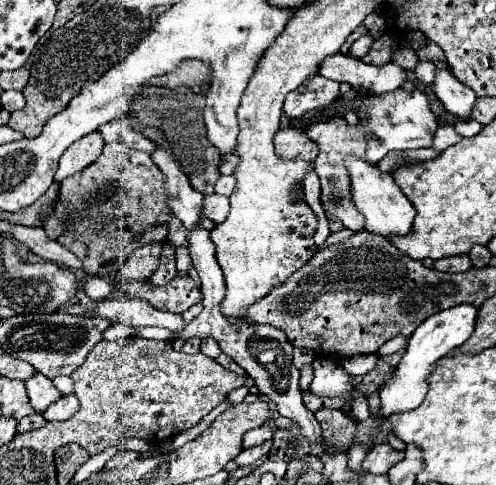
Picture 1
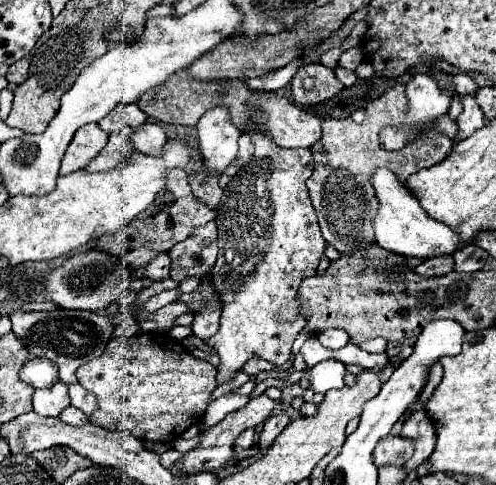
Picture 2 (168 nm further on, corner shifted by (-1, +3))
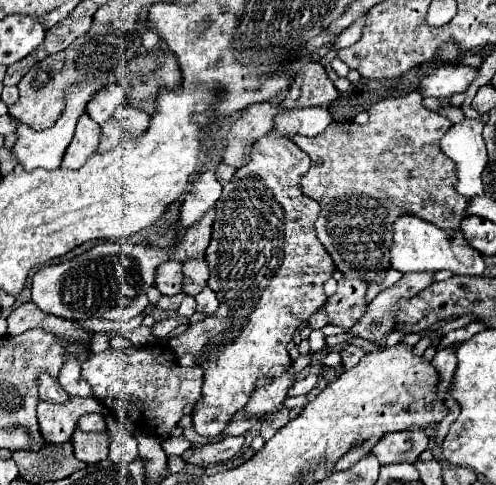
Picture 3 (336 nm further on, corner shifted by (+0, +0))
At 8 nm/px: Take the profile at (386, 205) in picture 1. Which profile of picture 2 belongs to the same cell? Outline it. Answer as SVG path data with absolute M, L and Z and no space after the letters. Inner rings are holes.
M379 168L373 174L373 186L379 198L379 214L375 218L375 238L377 244L389 252L395 252L399 256L405 258L433 258L433 256L449 256L455 250L459 250L463 244L461 236L451 230L447 224L433 220L419 204L419 200L415 196L411 196L411 192L399 184L399 180L395 178L395 174L391 174L391 170L387 168Z

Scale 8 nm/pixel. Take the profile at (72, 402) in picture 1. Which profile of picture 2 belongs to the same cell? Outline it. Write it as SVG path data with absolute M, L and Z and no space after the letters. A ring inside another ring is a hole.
M69 406L63 412L63 416L59 416L59 420L65 422L65 424L73 424L73 426L85 426L89 422L89 418L79 408L75 408L75 406Z

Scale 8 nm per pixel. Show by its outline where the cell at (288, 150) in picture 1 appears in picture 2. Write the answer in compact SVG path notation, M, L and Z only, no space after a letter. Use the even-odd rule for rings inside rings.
M183 68L183 72L173 72L167 82L163 82L159 88L153 88L153 92L147 92L139 96L137 100L139 108L165 124L183 124L183 126L195 126L199 118L215 108L215 106L227 106L231 114L231 122L241 130L259 130L267 132L271 140L281 146L281 148L309 148L321 138L321 118L315 114L295 106L287 96L277 94L277 92L261 92L257 94L251 90L245 80L229 80L229 82L201 82L191 78L189 70ZM267 116L267 120L265 120Z

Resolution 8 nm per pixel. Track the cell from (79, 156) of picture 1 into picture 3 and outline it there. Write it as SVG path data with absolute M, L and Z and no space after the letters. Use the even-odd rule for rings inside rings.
M82 115L82 119L76 125L74 139L64 153L62 167L80 169L96 153L98 143L100 143L100 127L88 115Z

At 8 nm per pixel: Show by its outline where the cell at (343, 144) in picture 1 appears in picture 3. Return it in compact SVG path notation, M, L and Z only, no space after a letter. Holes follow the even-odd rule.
M412 91L404 97L388 97L370 107L370 119L366 125L332 121L316 137L292 137L292 141L312 159L312 167L300 179L300 185L304 193L316 199L322 207L316 221L316 237L334 259L334 265L346 277L360 277L368 283L382 281L384 273L372 271L386 271L390 267L388 247L392 239L392 223L404 213L414 213L442 229L460 227L468 199L456 191L454 161L440 149L440 139L452 123L446 117L428 111L422 101L424 99L418 91Z

